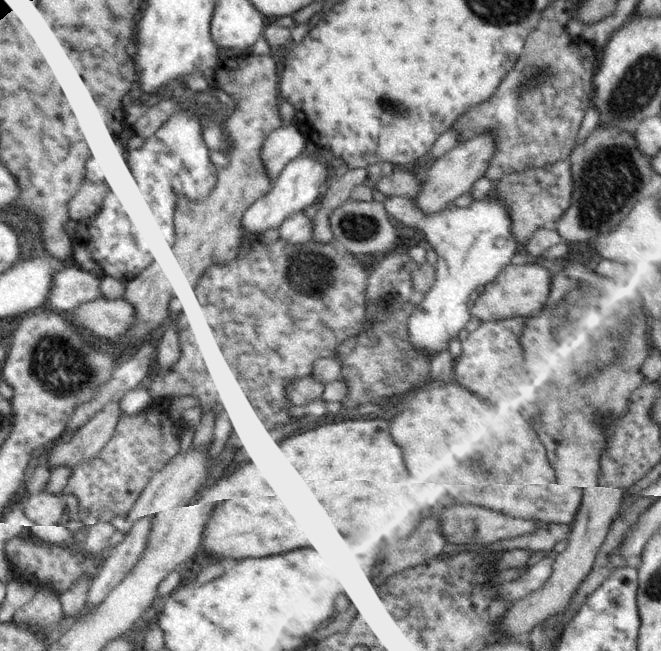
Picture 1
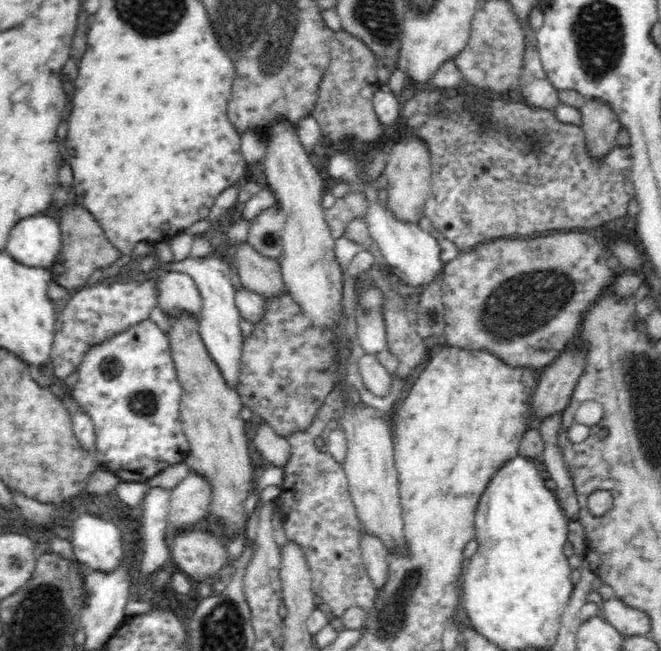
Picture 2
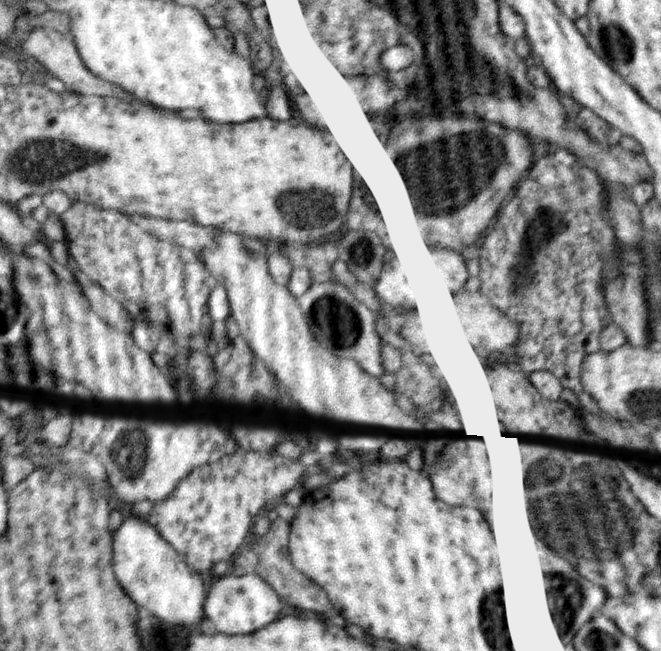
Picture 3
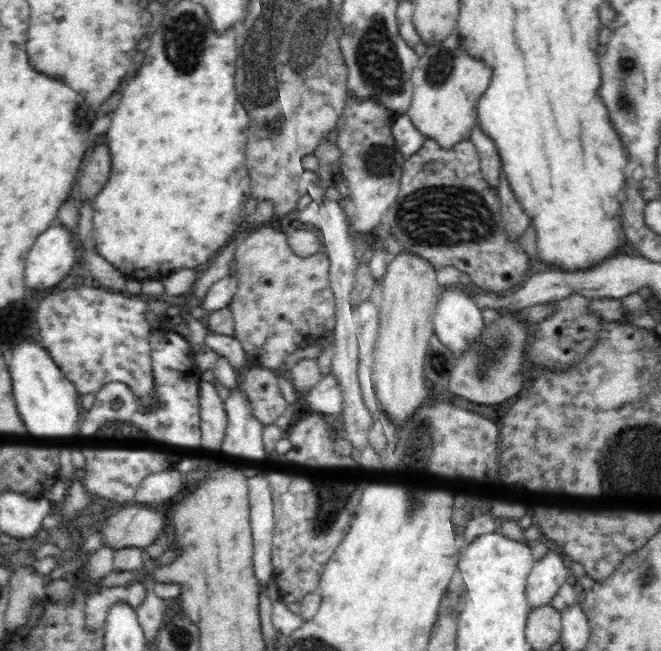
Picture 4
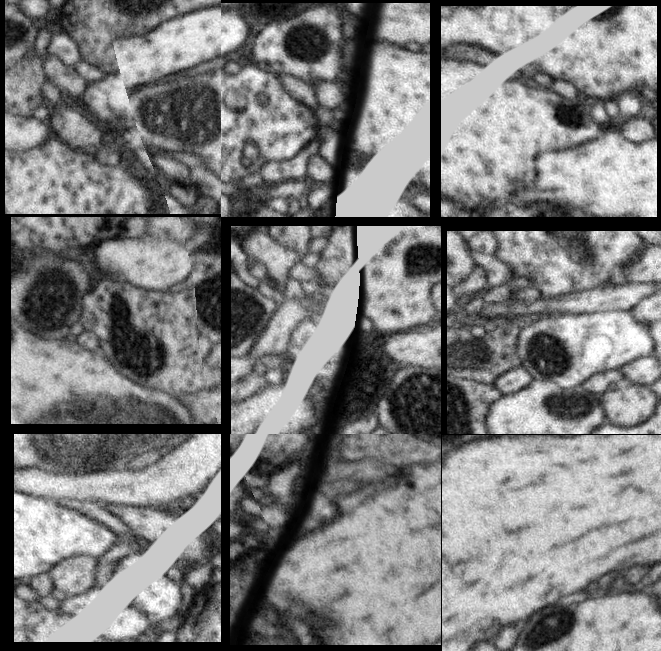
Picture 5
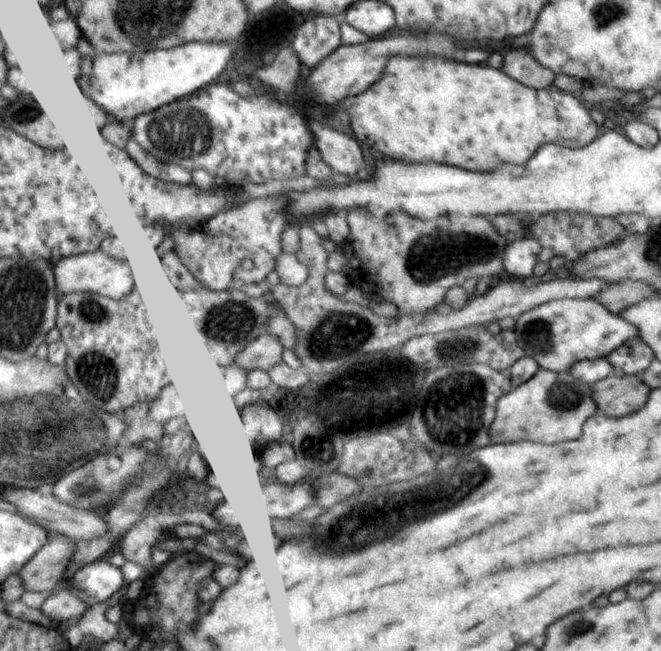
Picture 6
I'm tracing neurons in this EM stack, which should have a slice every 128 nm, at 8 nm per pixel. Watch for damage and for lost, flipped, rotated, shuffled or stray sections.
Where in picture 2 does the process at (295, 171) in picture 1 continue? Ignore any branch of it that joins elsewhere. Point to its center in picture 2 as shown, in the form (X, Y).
(219, 326)

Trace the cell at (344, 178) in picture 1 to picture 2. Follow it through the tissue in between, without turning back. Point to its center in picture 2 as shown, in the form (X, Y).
(264, 274)

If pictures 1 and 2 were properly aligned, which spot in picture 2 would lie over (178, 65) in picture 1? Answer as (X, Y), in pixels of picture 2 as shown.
(34, 297)

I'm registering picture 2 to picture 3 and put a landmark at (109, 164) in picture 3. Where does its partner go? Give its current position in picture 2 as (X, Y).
(403, 586)

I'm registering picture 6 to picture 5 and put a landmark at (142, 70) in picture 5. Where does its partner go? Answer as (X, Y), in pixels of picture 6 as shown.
(155, 90)

